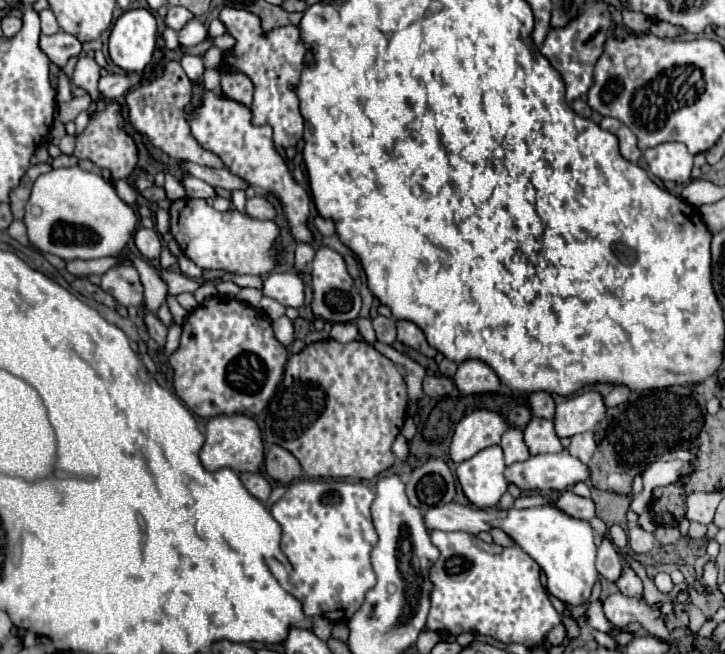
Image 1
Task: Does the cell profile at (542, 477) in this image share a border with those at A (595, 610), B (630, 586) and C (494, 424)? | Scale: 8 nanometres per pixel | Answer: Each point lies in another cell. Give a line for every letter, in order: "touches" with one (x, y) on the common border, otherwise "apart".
A: apart
B: apart
C: apart

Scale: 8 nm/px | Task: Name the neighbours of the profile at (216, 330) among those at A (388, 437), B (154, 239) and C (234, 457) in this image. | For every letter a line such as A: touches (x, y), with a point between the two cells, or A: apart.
A: touches (278, 384)
B: apart
C: touches (230, 414)

